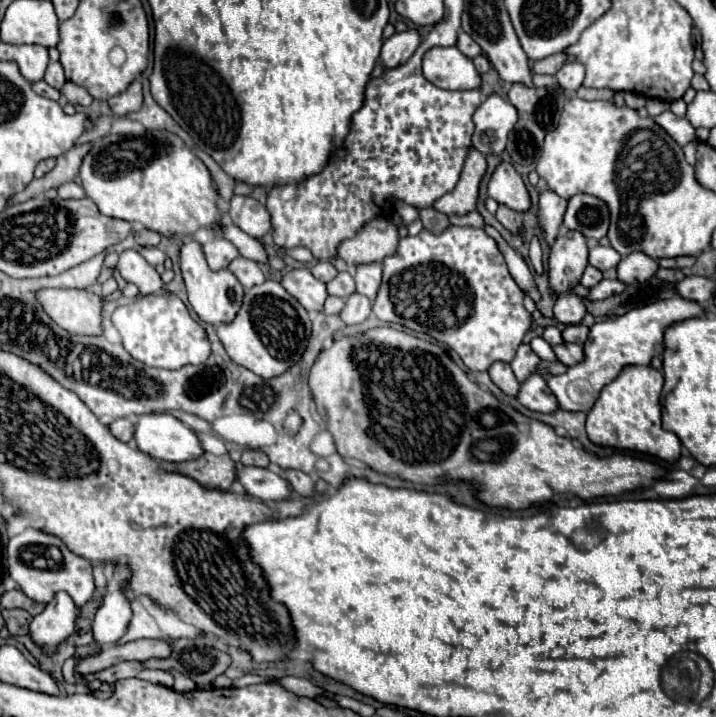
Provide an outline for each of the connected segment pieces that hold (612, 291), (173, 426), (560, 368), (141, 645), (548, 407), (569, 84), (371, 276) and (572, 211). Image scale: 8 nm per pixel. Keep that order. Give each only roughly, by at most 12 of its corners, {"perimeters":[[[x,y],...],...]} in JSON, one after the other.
{"perimeters":[[[602,279],[586,295],[588,301],[602,301],[624,291],[618,279]],[[170,413],[138,415],[134,441],[158,461],[202,455],[196,433]],[[540,361],[536,369],[542,377],[560,375],[566,365],[560,361]],[[168,639],[114,645],[82,659],[76,671],[98,673],[120,661],[166,659]],[[538,373],[520,383],[516,399],[526,409],[552,413],[556,397]],[[566,63],[558,73],[558,83],[576,91],[584,81],[584,65]],[[382,263],[356,265],[356,291],[374,299]],[[588,193],[568,201],[564,225],[588,239],[602,239],[608,205]]]}

